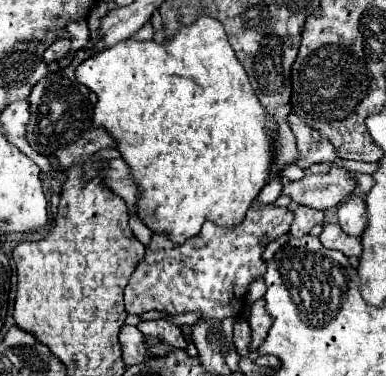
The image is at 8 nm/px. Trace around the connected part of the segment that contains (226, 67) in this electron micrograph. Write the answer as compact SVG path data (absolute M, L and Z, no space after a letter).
M199 18L165 44L123 40L81 62L75 74L97 94L93 122L115 138L139 188L137 216L153 234L167 234L175 244L183 244L199 234L205 220L231 228L245 218L247 208L267 182L275 130L215 18Z

